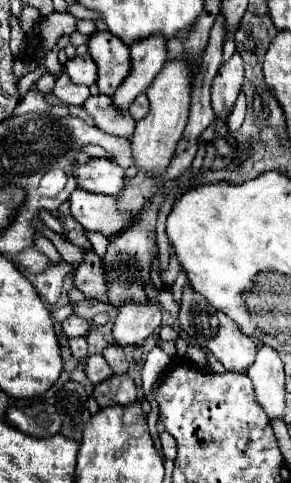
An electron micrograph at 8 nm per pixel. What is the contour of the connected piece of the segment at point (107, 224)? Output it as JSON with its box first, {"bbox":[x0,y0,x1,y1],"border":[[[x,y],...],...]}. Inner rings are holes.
{"bbox":[69,189,133,237],"border":[[[75,189],[69,197],[69,207],[73,211],[73,217],[91,231],[99,231],[105,237],[111,237],[115,231],[127,227],[133,215],[119,217],[115,213],[115,199],[109,195],[97,195],[83,189]]]}

